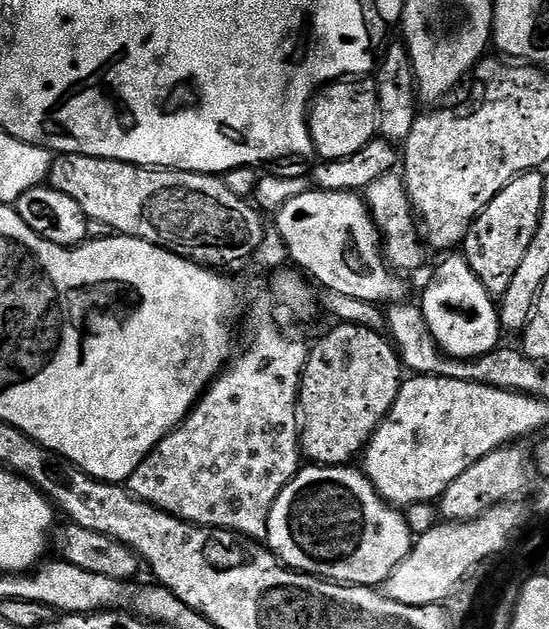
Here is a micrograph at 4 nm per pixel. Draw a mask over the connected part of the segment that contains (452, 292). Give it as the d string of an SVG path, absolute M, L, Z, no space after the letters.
M463 256L448 258L436 270L432 283L424 290L424 299L419 299L418 305L424 311L426 324L434 336L434 340L445 354L452 358L481 358L486 352L497 349L501 345L502 327L500 325L500 311L491 294L482 288L478 276L470 268L470 264Z

